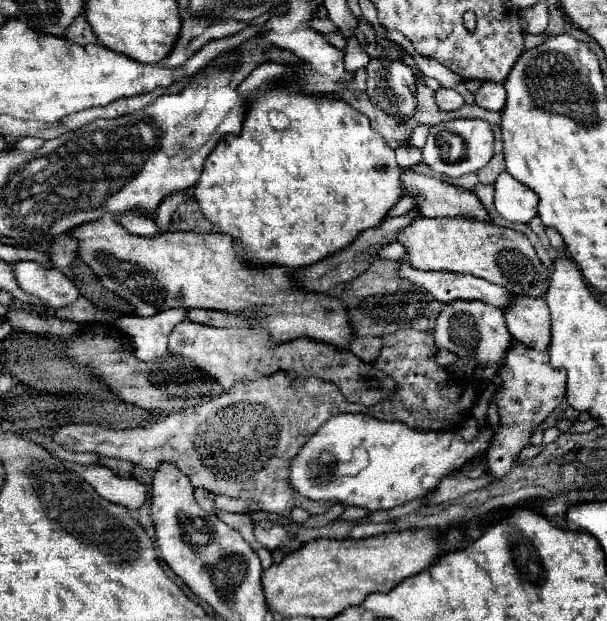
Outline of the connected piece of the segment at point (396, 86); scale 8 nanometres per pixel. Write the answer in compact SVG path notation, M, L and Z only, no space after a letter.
M371 57L365 67L367 95L375 107L387 115L411 117L417 109L415 77L409 65L401 59L389 61L387 57Z

